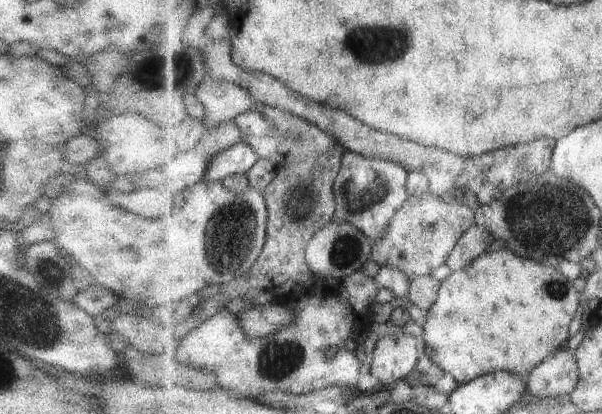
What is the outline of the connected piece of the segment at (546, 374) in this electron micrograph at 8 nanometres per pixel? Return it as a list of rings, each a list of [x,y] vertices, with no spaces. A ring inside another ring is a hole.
[[[561,348],[539,364],[525,377],[528,384],[526,392],[540,398],[571,395],[577,384],[580,384],[579,362],[575,351]]]

